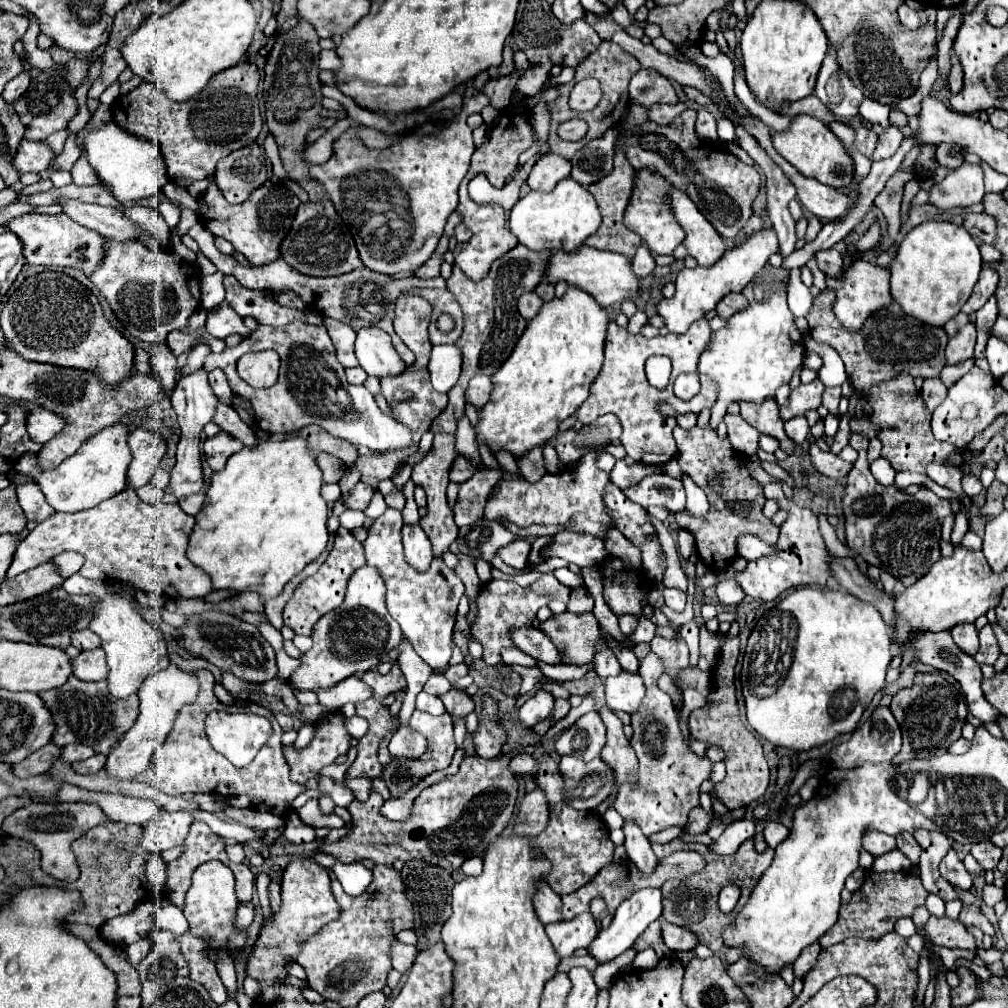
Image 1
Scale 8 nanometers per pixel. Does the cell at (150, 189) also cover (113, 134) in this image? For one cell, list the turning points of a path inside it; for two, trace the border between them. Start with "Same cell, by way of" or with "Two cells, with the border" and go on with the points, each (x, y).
Same cell, by way of (128, 163)

